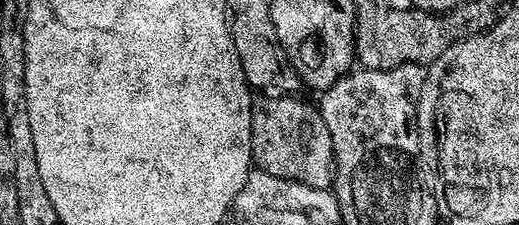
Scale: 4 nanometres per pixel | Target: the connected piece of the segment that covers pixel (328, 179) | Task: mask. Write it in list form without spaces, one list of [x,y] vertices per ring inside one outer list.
[[[268,93],[265,99],[257,98],[252,104],[252,161],[255,168],[269,172],[271,176],[294,180],[308,188],[329,190],[335,179],[335,160],[332,153],[330,129],[320,116],[319,106],[315,102],[303,103],[292,93]]]

